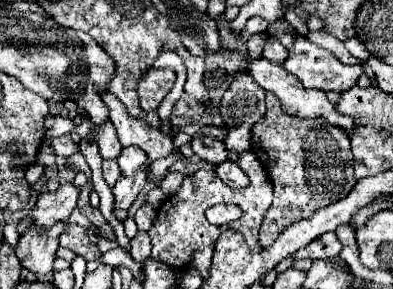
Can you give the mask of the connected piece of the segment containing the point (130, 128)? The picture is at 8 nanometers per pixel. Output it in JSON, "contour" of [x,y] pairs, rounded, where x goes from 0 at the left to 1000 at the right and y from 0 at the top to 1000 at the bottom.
{"contour":[[[270,318],[270,367],[280,374],[280,415],[300,450],[310,512],[336,498],[356,505],[387,561],[453,526],[433,457],[412,464],[412,450],[387,450],[372,436],[372,422],[331,408],[331,394],[321,394],[321,367],[310,367],[310,353],[300,353],[300,339],[290,339],[290,325],[280,318]]]}

